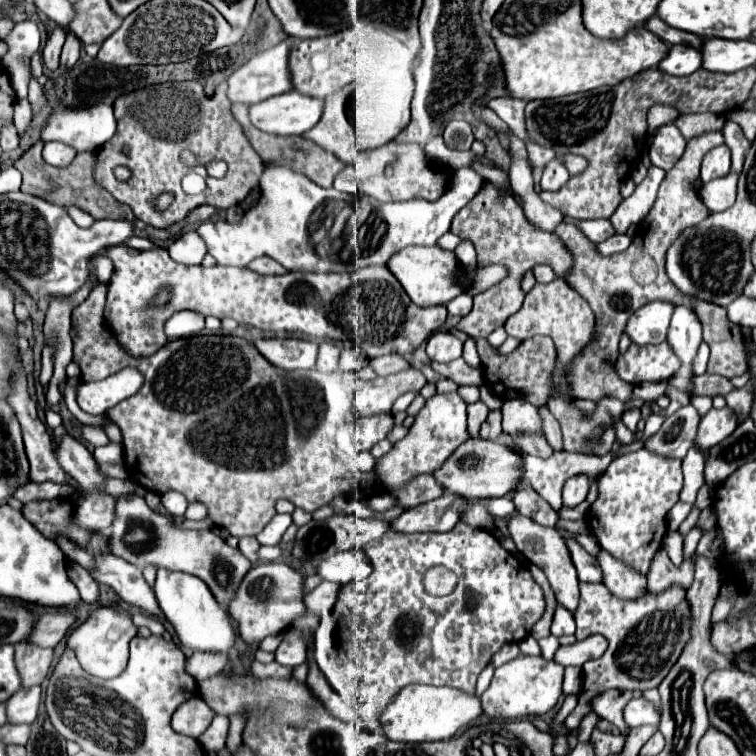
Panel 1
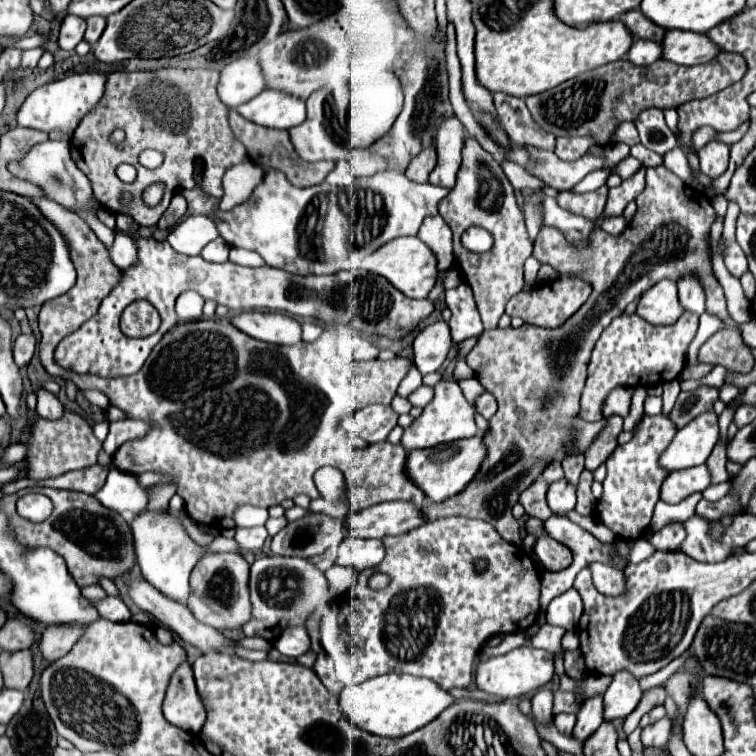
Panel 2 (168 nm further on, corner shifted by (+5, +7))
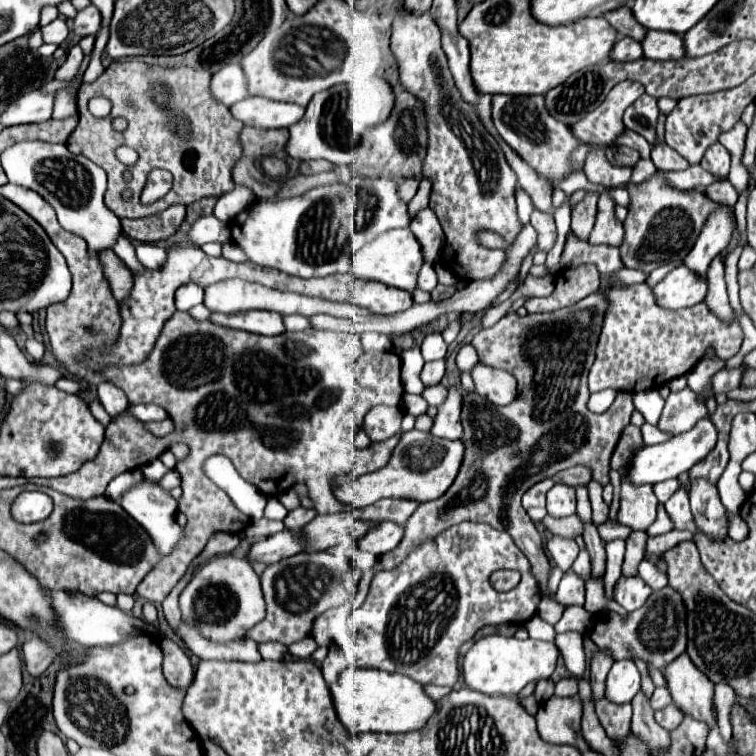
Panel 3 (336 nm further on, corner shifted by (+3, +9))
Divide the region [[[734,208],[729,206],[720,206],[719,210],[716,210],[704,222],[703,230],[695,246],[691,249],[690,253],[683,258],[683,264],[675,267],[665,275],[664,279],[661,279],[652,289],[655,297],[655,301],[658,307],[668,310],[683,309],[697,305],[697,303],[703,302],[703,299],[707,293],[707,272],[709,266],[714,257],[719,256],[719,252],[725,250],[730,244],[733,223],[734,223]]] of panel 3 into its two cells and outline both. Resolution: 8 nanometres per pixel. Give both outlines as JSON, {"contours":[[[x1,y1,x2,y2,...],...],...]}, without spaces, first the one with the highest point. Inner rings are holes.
{"contours":[[[721,205,719,210,714,211,707,222,704,222,695,246,683,258,682,265,697,277,706,280,713,258,718,257,719,252,725,250,730,244,734,217,734,208,731,206]],[[679,265,665,275,652,291,658,307,668,310,683,309,703,302,707,282,693,274,685,265]]]}

